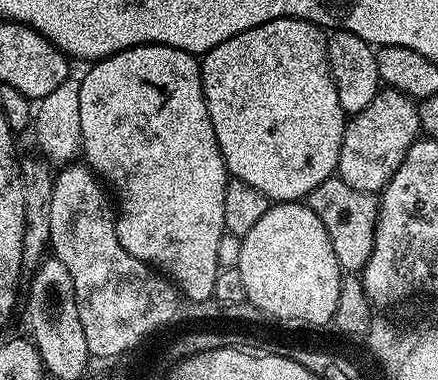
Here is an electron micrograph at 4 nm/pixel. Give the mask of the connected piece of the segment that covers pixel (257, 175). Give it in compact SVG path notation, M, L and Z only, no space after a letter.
M301 18L270 20L258 28L238 32L238 36L230 36L230 40L222 40L222 44L218 44L203 55L199 59L199 63L206 108L210 112L210 124L214 124L214 136L218 140L218 148L224 157L224 167L231 177L246 180L246 184L258 188L258 192L265 194L273 203L278 203L307 199L309 192L318 188L318 184L322 184L322 180L333 177L337 173L336 165L340 159L346 115L342 104L338 104L338 88L332 79L332 69L328 66L328 38L321 27Z

